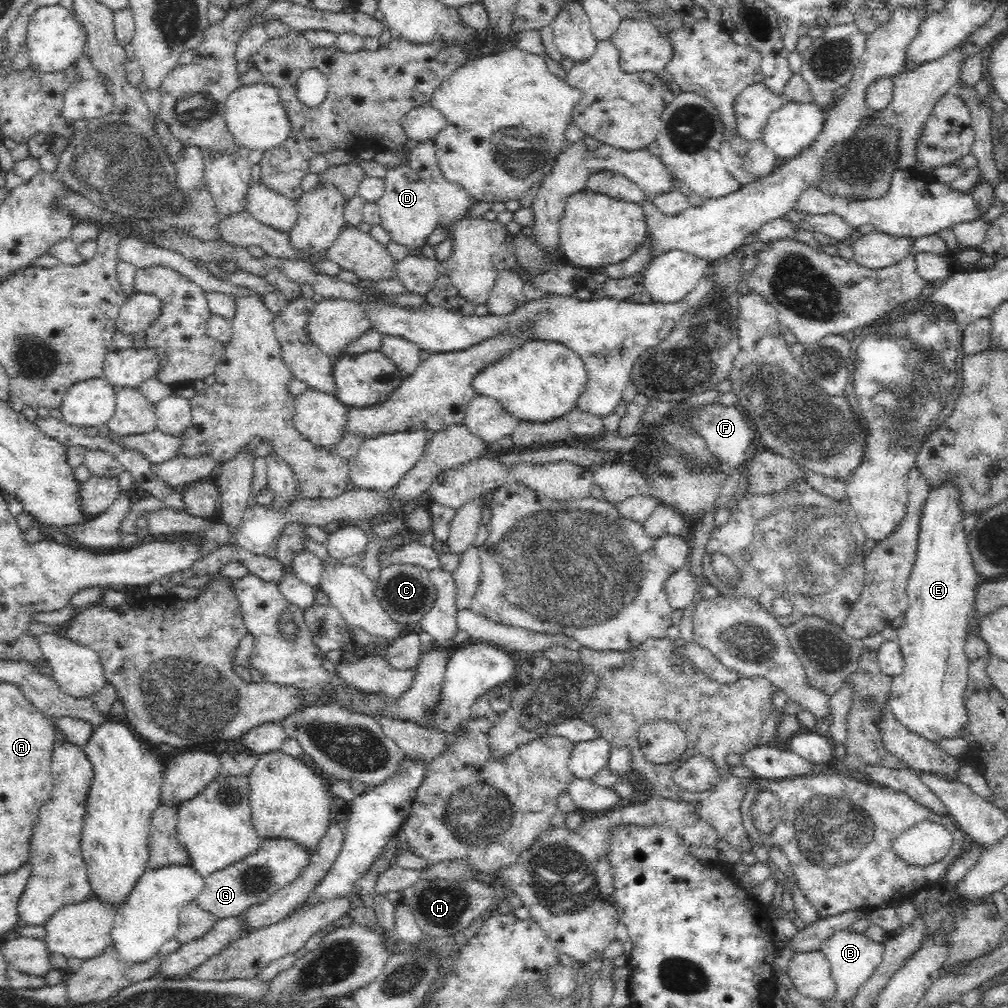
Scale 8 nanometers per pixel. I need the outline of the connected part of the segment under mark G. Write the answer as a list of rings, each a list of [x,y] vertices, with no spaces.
[[[290,838],[263,839],[254,854],[208,875],[195,901],[217,919],[243,914],[292,884],[308,866],[311,854],[312,851]]]

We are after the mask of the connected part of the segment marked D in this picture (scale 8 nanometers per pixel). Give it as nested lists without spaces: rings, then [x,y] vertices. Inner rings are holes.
[[[406,163],[393,167],[386,172],[385,192],[377,200],[381,221],[379,224],[389,232],[391,240],[409,250],[422,248],[427,239],[438,226],[440,213],[435,197],[424,180]]]

